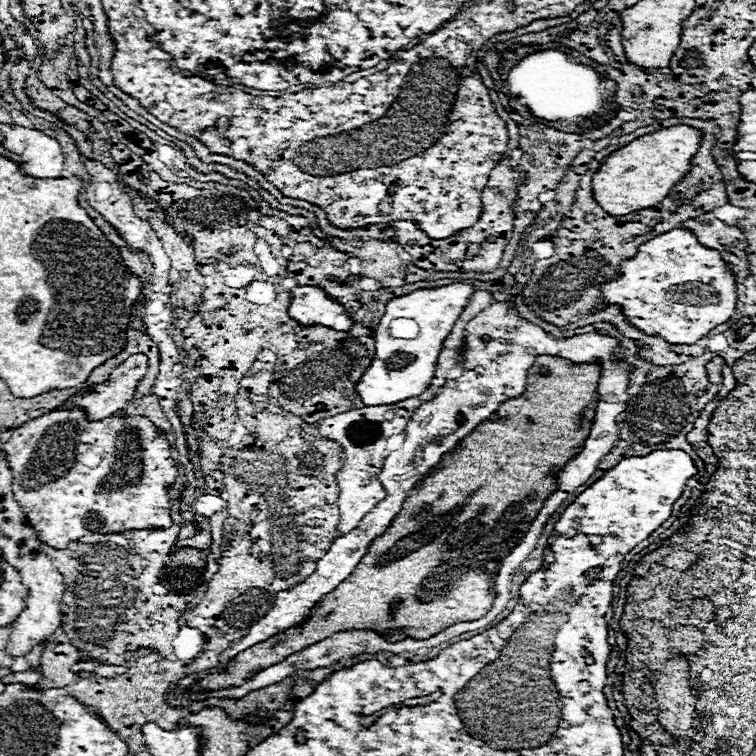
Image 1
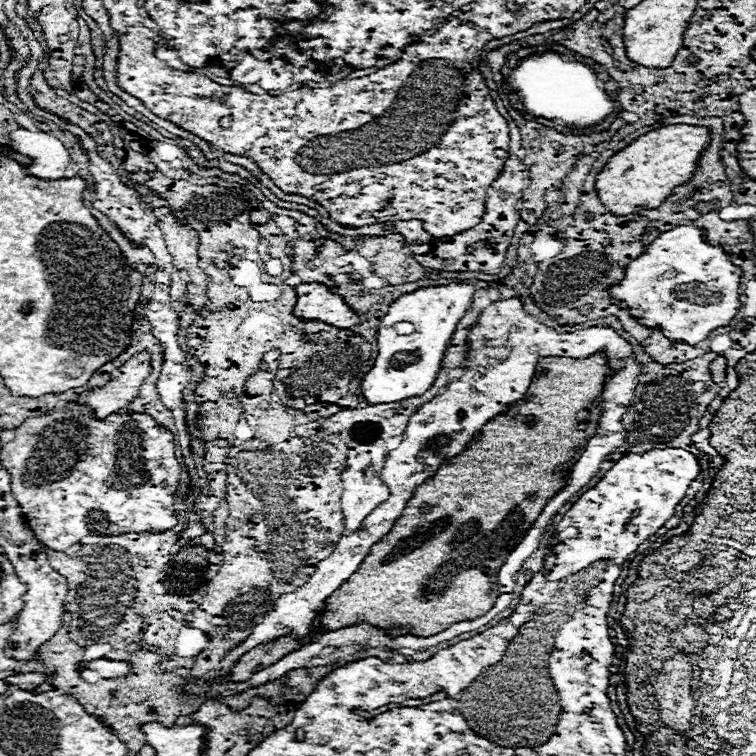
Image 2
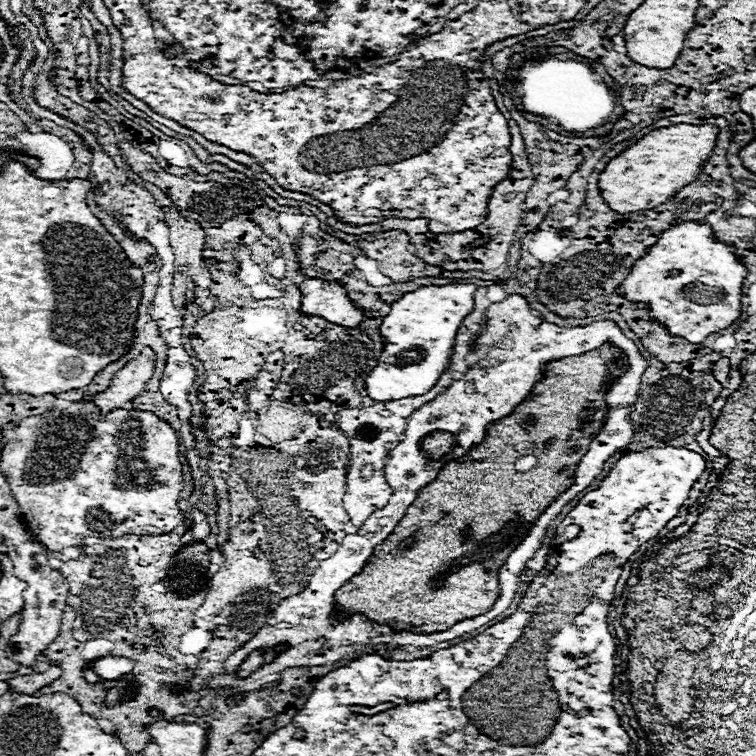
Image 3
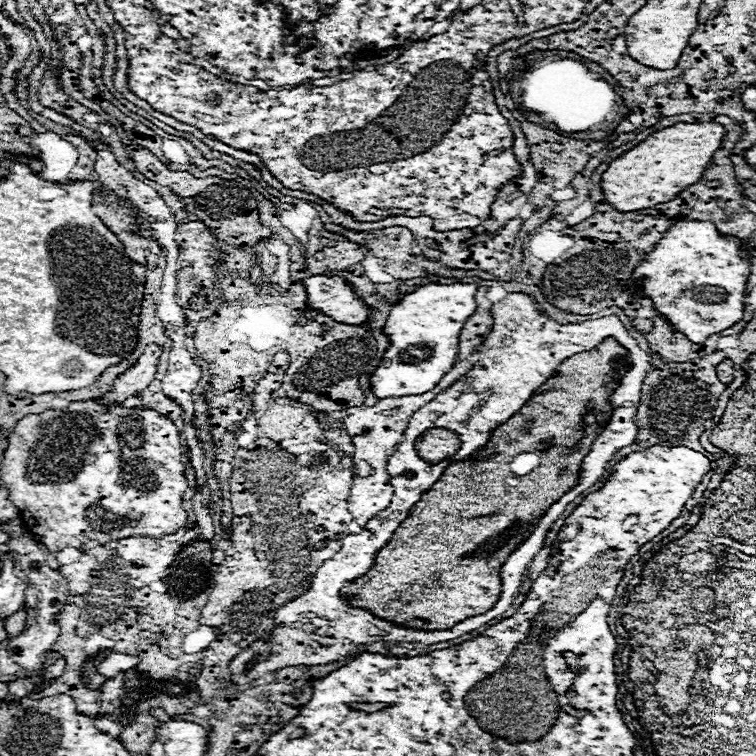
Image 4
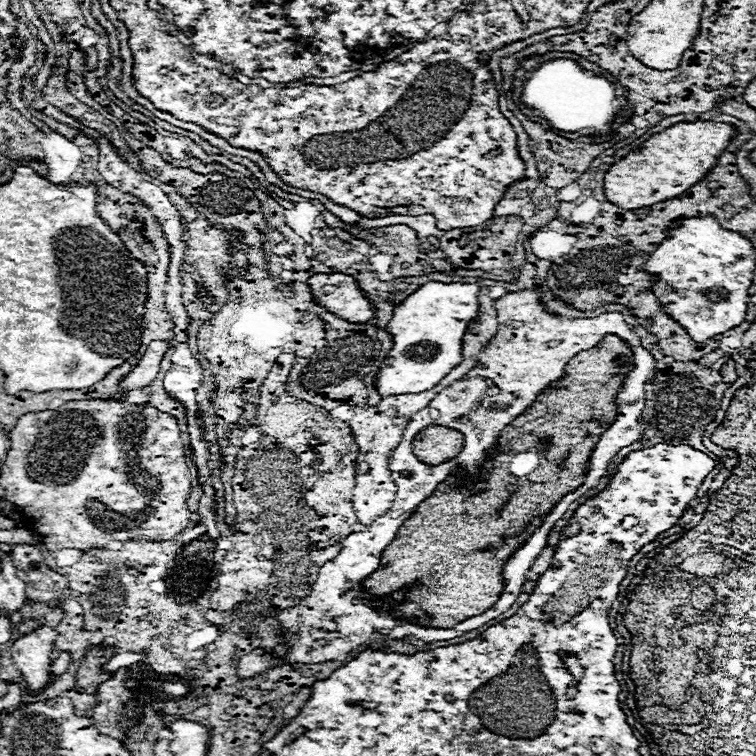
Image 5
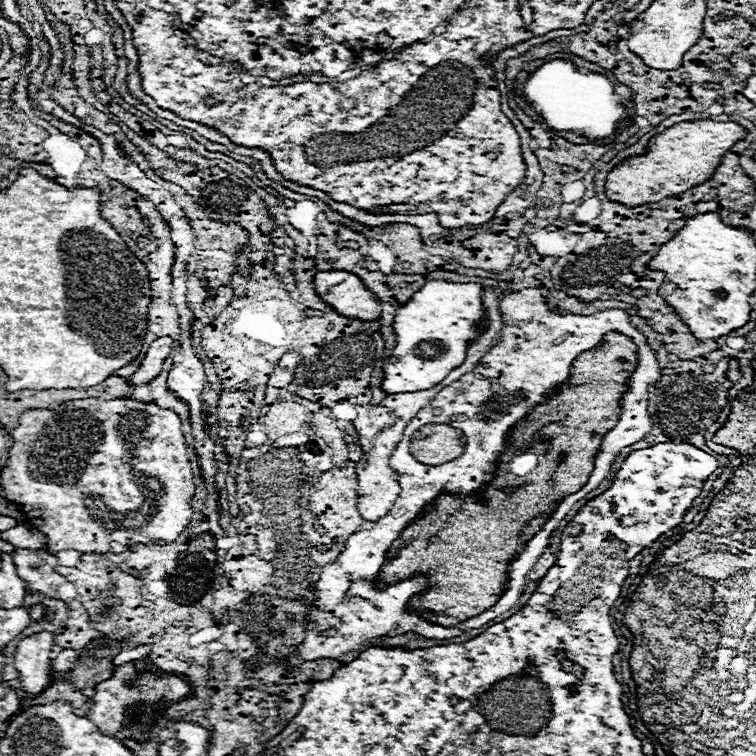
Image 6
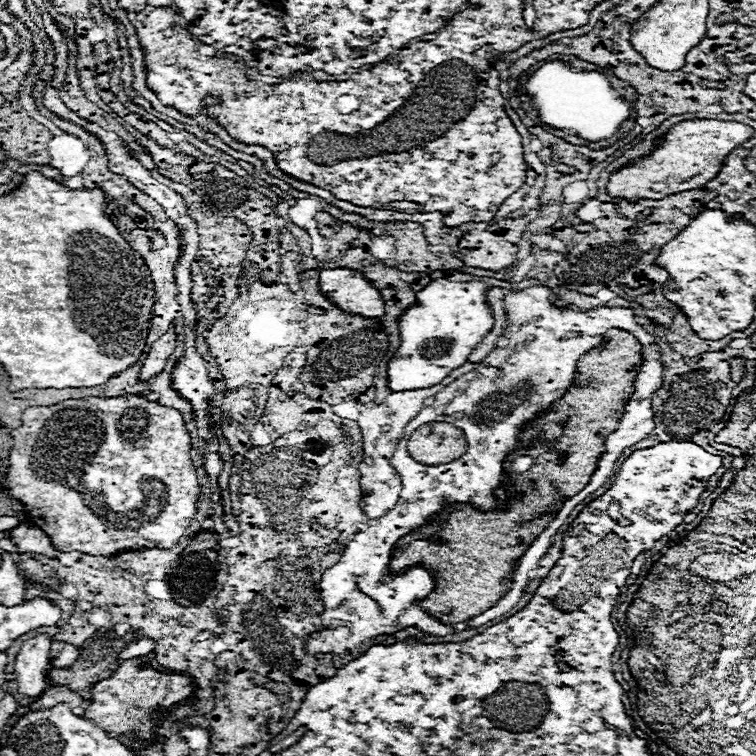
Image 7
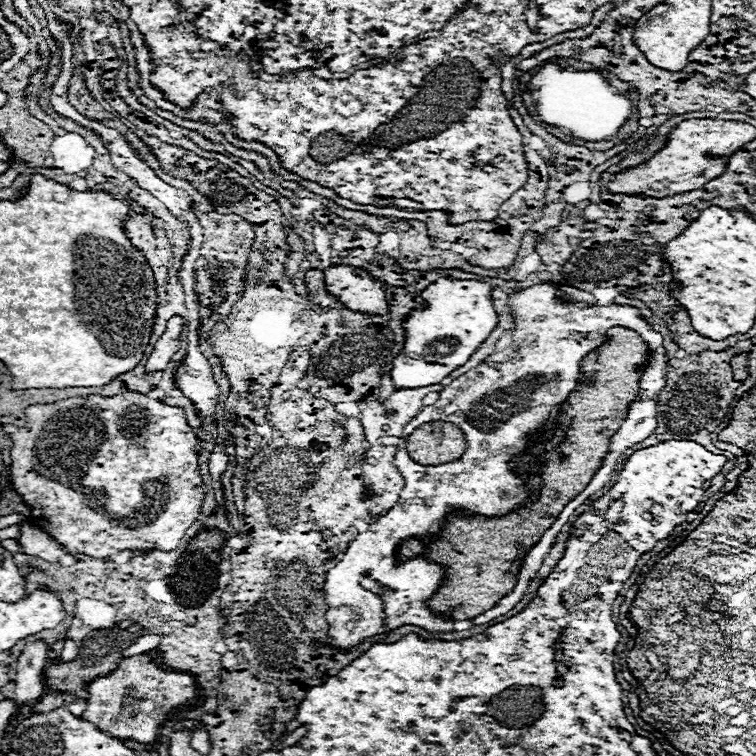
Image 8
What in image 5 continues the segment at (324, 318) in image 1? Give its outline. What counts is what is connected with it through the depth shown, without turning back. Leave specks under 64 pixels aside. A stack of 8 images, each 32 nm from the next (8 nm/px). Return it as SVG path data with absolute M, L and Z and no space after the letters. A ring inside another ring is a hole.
M340 272L314 274L308 284L316 302L326 306L326 310L338 318L346 318L348 322L368 322L374 318L376 306L368 300L352 276Z

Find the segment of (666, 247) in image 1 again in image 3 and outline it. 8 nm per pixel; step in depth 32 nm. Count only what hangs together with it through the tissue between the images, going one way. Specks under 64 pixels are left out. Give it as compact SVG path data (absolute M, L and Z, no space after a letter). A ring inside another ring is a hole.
M682 222L660 236L648 254L632 266L616 292L632 302L648 302L650 318L664 322L672 336L678 334L692 344L702 344L706 336L740 318L744 276L742 258L736 256L732 244L714 238L710 224Z

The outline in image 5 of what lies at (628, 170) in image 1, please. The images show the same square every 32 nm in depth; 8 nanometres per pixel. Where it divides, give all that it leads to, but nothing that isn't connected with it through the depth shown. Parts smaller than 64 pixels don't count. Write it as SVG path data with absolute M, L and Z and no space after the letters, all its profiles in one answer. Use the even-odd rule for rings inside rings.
M712 120L674 124L648 138L638 152L632 152L612 164L612 168L604 174L604 194L612 204L618 204L624 210L644 208L668 198L676 198L706 178L706 174L716 166L718 154L728 148L736 134L738 130L732 124Z

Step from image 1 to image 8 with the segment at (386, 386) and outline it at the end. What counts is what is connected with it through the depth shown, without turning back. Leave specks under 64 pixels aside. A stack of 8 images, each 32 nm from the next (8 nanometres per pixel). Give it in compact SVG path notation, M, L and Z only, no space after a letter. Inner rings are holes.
M438 278L422 292L428 302L426 310L412 312L404 322L406 344L400 356L392 362L392 380L400 388L422 388L446 378L452 370L468 362L478 346L496 328L496 308L492 300L494 286L478 280L452 280Z

